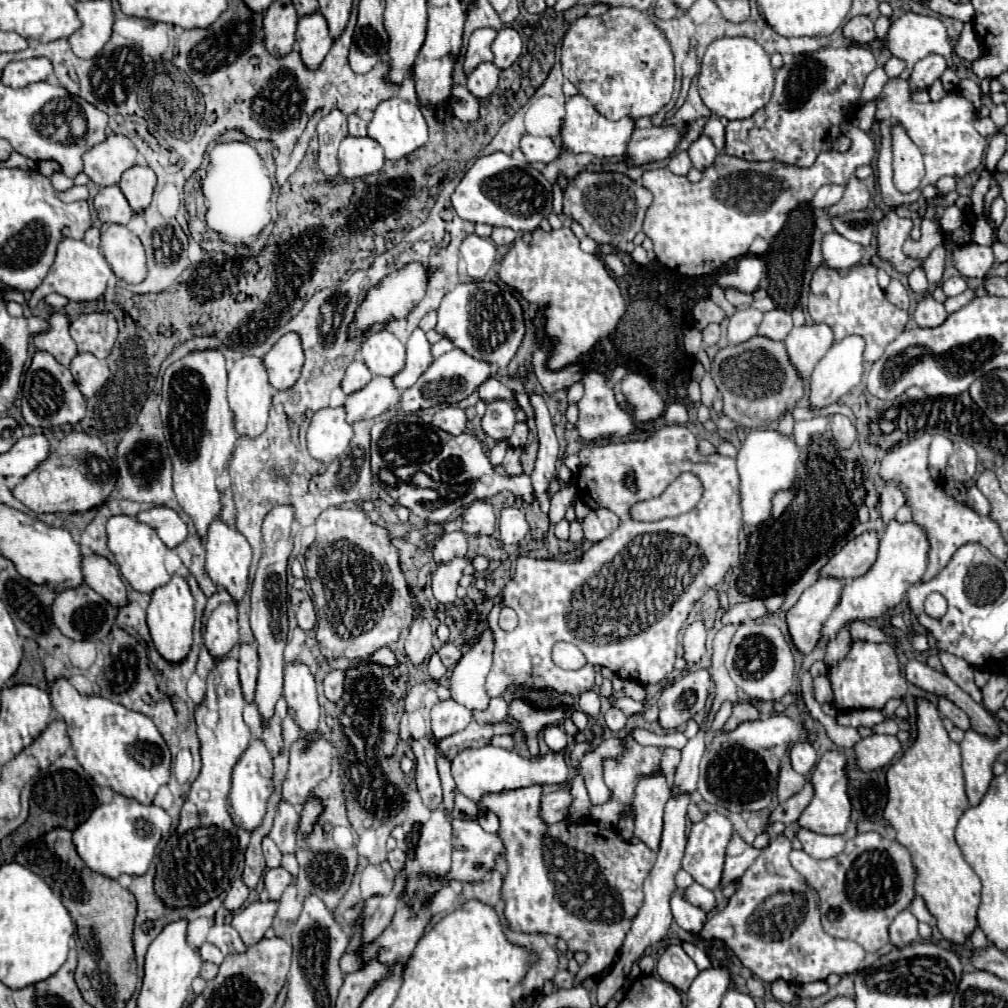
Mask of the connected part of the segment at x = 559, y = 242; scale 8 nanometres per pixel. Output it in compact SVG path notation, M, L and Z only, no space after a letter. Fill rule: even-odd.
M537 227L523 233L509 247L497 275L529 303L543 309L545 333L557 339L557 345L551 349L547 359L547 367L551 371L577 363L579 357L589 353L597 341L609 337L627 309L619 285L611 279L603 261L597 255L581 251L579 239L569 227L553 231Z

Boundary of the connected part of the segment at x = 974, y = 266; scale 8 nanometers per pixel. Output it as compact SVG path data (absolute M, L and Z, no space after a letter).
M967 243L967 245L955 247L951 253L951 259L953 259L955 269L963 277L981 277L983 279L985 273L993 265L991 247L981 247L977 243Z

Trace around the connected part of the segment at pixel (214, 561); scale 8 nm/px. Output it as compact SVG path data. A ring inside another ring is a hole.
M215 519L209 529L207 529L207 537L205 537L205 549L207 549L207 561L205 561L205 569L209 573L209 577L213 579L213 583L219 589L227 589L231 593L231 597L235 601L239 601L245 591L247 591L247 583L249 583L249 565L251 565L251 545L247 543L245 535L239 533L237 529L229 527L223 519Z

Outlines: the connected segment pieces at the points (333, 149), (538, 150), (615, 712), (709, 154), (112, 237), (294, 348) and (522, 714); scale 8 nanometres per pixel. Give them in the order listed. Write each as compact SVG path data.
M333 109L327 117L319 121L317 135L319 135L319 167L327 177L335 177L339 173L337 147L341 139L347 137L347 117L339 109Z
M523 135L521 139L521 151L529 163L551 163L561 149L553 143L551 137L535 137L535 135Z
M611 707L607 713L605 713L605 723L611 731L621 731L625 727L625 721L627 717L623 715L623 711L619 711L617 707Z
M701 135L699 139L695 139L689 149L687 149L689 157L691 157L691 163L695 169L703 171L707 169L709 165L713 165L715 157L717 157L717 149L713 145L713 141L707 137L707 135Z
M105 225L101 229L101 251L113 273L125 283L141 283L145 279L145 249L125 225Z
M285 333L279 337L263 361L269 369L271 385L275 389L289 389L299 379L305 361L299 333Z
M521 699L513 701L509 705L509 713L521 723L523 731L527 733L527 743L529 743L529 751L533 757L539 757L539 747L537 747L537 733L547 727L553 725L561 719L565 719L567 711L565 709L535 709L533 705L525 705Z

